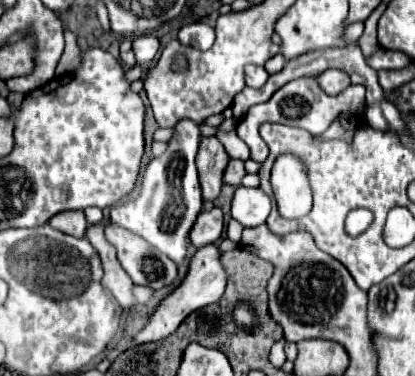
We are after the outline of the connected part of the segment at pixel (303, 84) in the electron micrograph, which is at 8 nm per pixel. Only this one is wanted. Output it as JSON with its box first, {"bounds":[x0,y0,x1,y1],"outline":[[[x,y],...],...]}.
{"bounds":[236,77,364,161],"outline":[[[302,77],[296,81],[286,83],[282,89],[278,89],[266,103],[262,105],[254,105],[250,107],[250,111],[238,121],[236,133],[238,137],[250,147],[250,157],[254,161],[265,161],[269,154],[269,148],[258,135],[258,125],[264,121],[272,121],[272,123],[282,123],[282,125],[290,125],[290,127],[300,127],[310,131],[312,135],[322,135],[328,125],[334,121],[334,117],[338,113],[356,113],[358,107],[362,107],[364,103],[364,87],[362,85],[350,85],[346,91],[342,91],[336,97],[326,95],[318,85],[314,77]]]}

